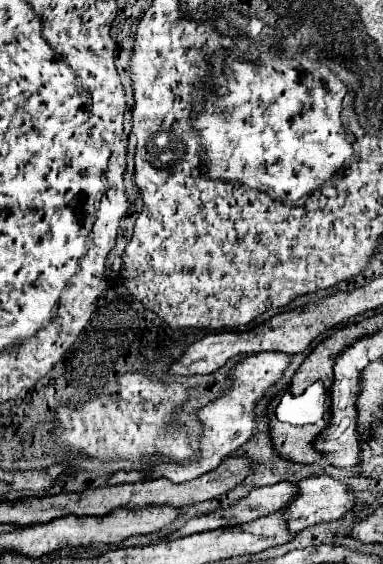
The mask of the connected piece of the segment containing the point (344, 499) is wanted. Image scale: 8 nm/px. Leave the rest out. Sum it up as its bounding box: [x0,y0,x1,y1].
[281,477,353,533]

